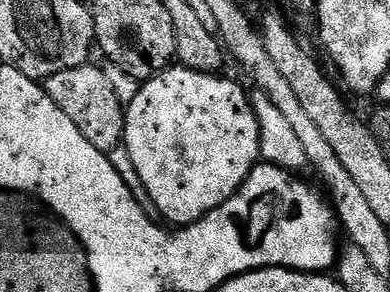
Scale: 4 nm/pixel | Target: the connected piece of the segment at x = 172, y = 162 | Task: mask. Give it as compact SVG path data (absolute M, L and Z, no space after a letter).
M170 66L165 72L159 72L151 80L141 83L134 102L126 105L124 114L124 139L122 147L130 154L130 162L134 162L134 170L138 170L138 178L146 186L149 198L152 199L152 208L160 211L172 226L187 226L195 224L206 214L210 214L218 206L227 202L233 194L244 184L244 179L252 173L260 160L260 131L258 130L258 118L252 109L252 101L249 93L244 93L232 80L219 80L219 75L210 72L195 72L192 68L183 66Z

